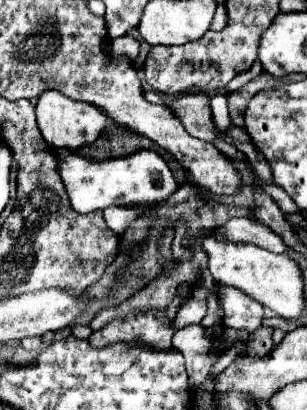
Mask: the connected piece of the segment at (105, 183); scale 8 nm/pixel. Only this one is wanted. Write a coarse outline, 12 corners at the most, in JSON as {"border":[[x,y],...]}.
{"border":[[155,152],[93,164],[69,154],[57,170],[79,214],[153,210],[179,188]]}

